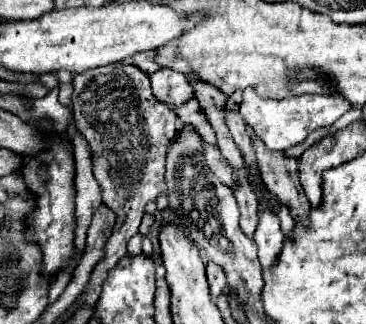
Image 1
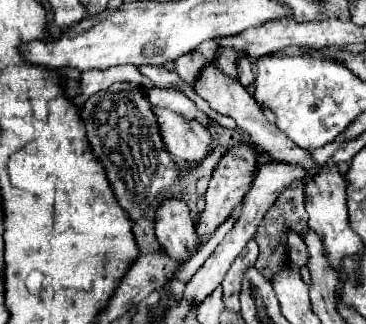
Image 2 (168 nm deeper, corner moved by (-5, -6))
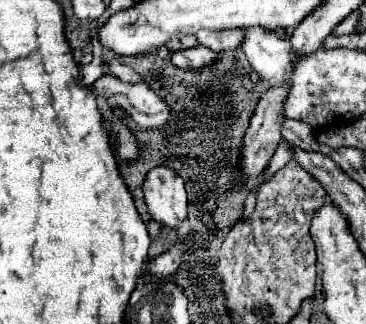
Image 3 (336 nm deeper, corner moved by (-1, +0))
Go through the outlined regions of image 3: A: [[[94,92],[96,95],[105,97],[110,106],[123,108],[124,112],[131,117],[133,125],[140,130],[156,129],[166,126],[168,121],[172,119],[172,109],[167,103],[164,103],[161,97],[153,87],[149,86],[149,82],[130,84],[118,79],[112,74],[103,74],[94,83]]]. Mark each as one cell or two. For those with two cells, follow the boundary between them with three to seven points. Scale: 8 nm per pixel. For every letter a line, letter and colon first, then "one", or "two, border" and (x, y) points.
A: one

